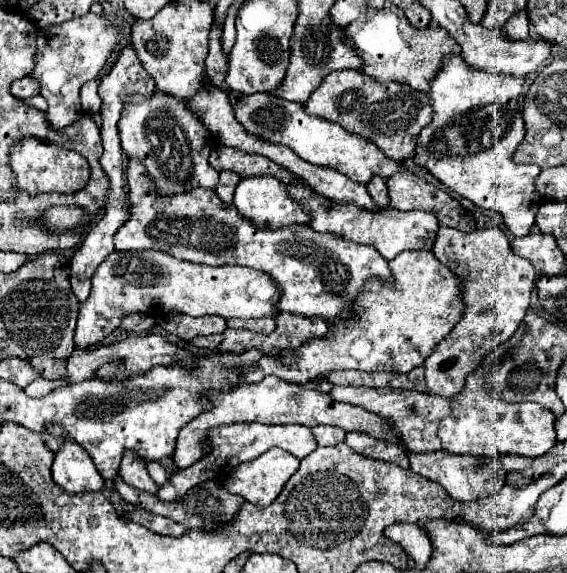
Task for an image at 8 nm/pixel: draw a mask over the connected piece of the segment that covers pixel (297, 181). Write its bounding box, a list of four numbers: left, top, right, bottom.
[285,176,437,260]

